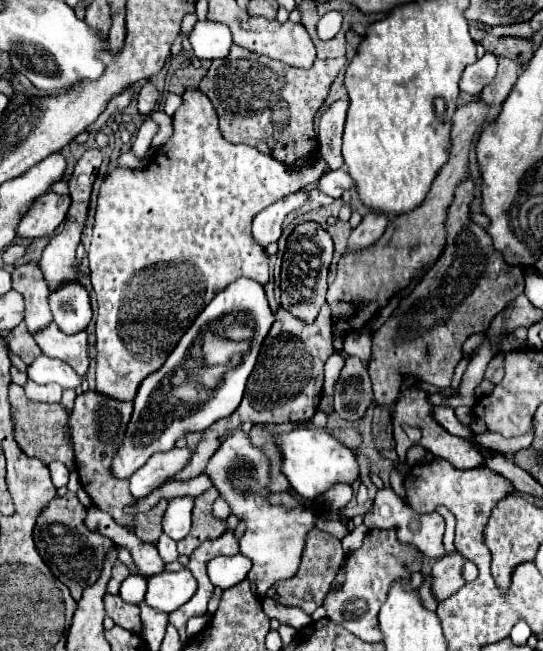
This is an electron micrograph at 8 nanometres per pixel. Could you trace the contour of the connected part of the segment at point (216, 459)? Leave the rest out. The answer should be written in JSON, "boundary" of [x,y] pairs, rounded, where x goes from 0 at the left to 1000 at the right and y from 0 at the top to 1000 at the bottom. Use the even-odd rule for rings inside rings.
{"boundary":[[[433,659],[403,684],[396,699],[385,705],[381,720],[374,724],[374,730],[389,736],[403,760],[422,773],[425,788],[436,791],[444,803],[451,803],[451,819],[440,837],[444,837],[444,849],[466,862],[466,871],[455,889],[462,892],[462,905],[470,908],[473,917],[488,917],[492,905],[506,892],[543,883],[554,862],[562,822],[576,810],[580,791],[584,791],[584,785],[573,779],[529,785],[521,779],[499,776],[495,757],[488,754],[488,748],[484,751],[470,748],[470,733],[477,733],[481,727],[495,730],[495,717],[477,717],[477,714],[495,714],[492,708],[481,711],[481,705],[492,705],[492,699],[462,680],[459,668],[448,659]]]}

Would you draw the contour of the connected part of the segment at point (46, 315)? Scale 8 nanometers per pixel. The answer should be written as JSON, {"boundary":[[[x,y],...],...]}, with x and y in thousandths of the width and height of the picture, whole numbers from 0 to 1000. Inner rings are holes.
{"boundary":[[[46,404],[24,413],[24,444],[46,456],[46,499],[57,515],[98,493],[90,475],[90,441],[68,404]]]}

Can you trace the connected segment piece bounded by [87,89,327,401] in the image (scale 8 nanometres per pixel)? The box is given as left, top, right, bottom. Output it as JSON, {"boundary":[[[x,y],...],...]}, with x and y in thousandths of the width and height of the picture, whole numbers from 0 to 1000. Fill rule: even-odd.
{"boundary":[[[344,137],[337,143],[337,158],[333,164],[322,171],[319,177],[319,192],[322,192],[322,204],[319,210],[297,226],[297,238],[285,238],[267,260],[208,260],[193,278],[186,281],[186,293],[179,303],[179,324],[175,324],[175,346],[171,346],[171,364],[168,364],[168,379],[164,379],[164,410],[168,410],[168,435],[171,444],[179,450],[179,493],[177,493],[177,601],[190,607],[204,607],[208,613],[227,613],[227,616],[245,616],[256,588],[267,582],[267,576],[289,570],[304,551],[311,548],[311,542],[322,536],[322,530],[330,527],[330,521],[337,518],[337,512],[352,502],[352,496],[363,490],[363,484],[385,469],[385,462],[411,447],[422,435],[429,435],[440,425],[459,425],[470,429],[473,435],[488,438],[495,432],[495,395],[488,389],[484,379],[477,379],[466,367],[462,367],[462,339],[473,327],[481,327],[484,321],[492,321],[495,315],[510,312],[514,306],[525,306],[529,300],[551,293],[554,287],[565,287],[573,281],[580,281],[599,263],[602,263],[602,250],[599,244],[580,235],[580,241],[573,244],[551,244],[543,253],[521,253],[510,244],[503,244],[499,238],[481,235],[477,229],[462,226],[462,223],[425,223],[422,217],[414,217],[403,204],[400,195],[400,171],[392,167],[392,158],[381,152],[381,146],[374,146],[363,137]]]}

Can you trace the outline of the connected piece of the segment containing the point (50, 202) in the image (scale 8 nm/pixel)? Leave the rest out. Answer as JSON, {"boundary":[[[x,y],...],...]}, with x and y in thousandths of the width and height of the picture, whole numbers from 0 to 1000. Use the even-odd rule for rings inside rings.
{"boundary":[[[87,293],[87,300],[72,300],[72,306],[61,309],[57,321],[46,324],[28,358],[46,367],[94,361],[116,343],[123,321],[127,300],[105,300],[98,293]]]}

